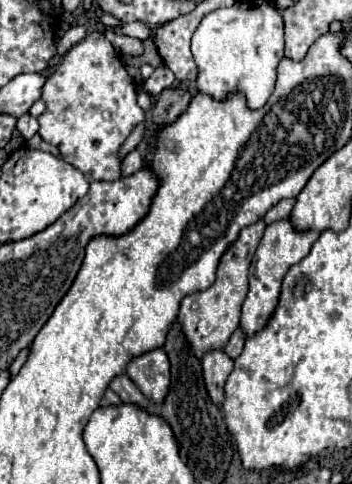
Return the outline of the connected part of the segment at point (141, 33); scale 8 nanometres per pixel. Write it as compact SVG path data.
M141 21L125 23L125 25L121 27L121 33L123 33L123 35L129 35L129 37L137 37L137 39L141 39L141 41L145 41L147 37L153 35L153 31L151 31L145 23L141 23Z

